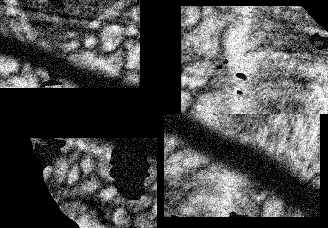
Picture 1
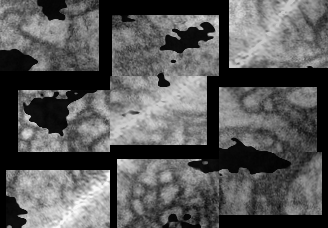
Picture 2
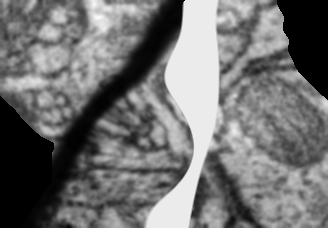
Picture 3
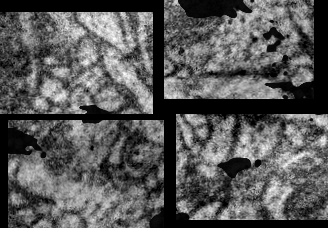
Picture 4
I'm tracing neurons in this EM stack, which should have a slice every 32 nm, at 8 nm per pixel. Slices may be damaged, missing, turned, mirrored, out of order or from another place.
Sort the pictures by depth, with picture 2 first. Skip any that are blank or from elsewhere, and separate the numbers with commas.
2, 1, 4, 3

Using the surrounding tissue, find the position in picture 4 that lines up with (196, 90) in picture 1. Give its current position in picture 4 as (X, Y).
(99, 59)

